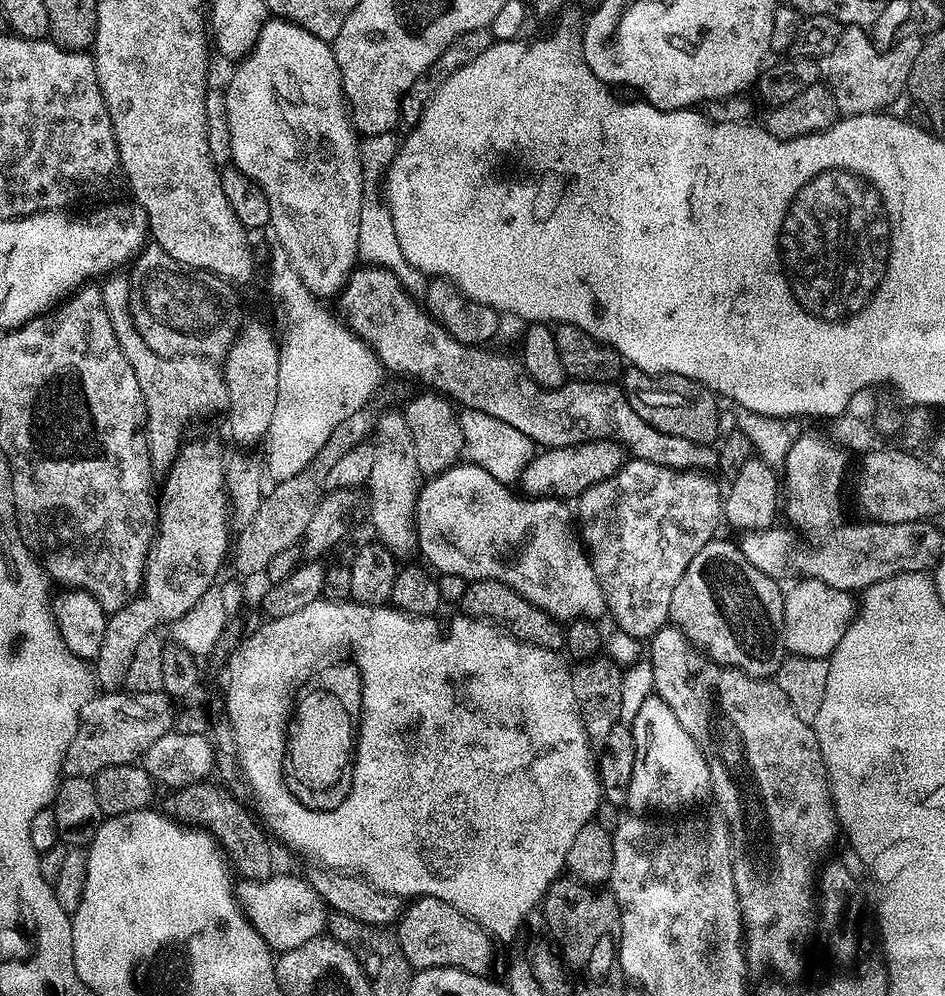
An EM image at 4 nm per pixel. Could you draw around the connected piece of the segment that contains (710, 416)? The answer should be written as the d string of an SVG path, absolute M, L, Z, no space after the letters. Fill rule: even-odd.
M628 366L622 372L622 389L625 398L639 418L662 434L677 435L688 438L698 444L711 445L716 436L716 427L720 424L720 408L716 393L711 392L705 384L693 380L684 380L680 392L667 384L664 378L657 378L648 374L642 378L641 372L636 367ZM665 380L665 381L664 381Z

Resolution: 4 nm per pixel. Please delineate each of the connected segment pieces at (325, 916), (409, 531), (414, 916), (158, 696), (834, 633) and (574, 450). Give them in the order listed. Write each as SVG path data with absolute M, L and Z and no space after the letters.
M274 874L265 880L244 880L238 888L249 920L262 934L273 953L289 952L316 936L325 935L330 919L324 899L313 890L307 879Z
M403 411L384 412L376 420L374 470L370 470L367 489L372 490L372 524L379 543L397 558L417 551L416 503L420 497L422 474L418 470L418 454L414 454L414 438L406 426Z
M418 896L409 904L412 905L409 908L407 905L398 917L394 935L397 942L400 943L399 952L406 954L406 958L413 969L460 968L462 971L475 976L488 976L491 973L493 937L489 936L488 931L478 922L474 922L471 916L454 910L454 906L450 906L433 896Z
M121 690L93 695L80 708L80 725L66 750L63 775L95 777L107 764L130 764L139 761L158 738L174 728L173 701L167 692L138 694Z
M796 578L788 585L784 592L784 624L782 620L784 647L793 656L824 660L842 642L842 636L857 615L853 593L832 589L826 582L809 578Z
M610 440L575 444L569 448L549 448L539 454L535 455L523 468L522 484L532 491L529 493L551 494L556 498L579 497L580 493L615 475L626 464L625 449Z

